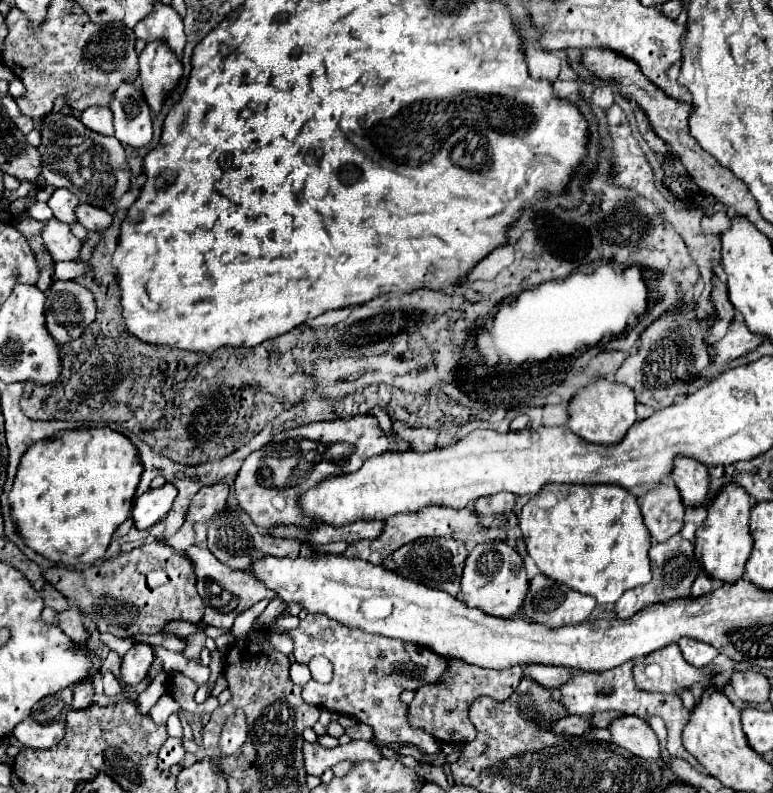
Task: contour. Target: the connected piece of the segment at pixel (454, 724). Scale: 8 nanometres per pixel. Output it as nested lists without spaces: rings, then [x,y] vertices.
[[[450,659],[450,665],[452,665],[452,677],[448,677],[444,685],[426,685],[424,689],[416,691],[416,697],[408,707],[408,723],[416,729],[424,729],[434,739],[442,739],[442,743],[464,745],[474,739],[474,725],[468,719],[468,709],[472,701],[480,695],[488,695],[492,699],[498,699],[500,703],[506,701],[516,691],[522,679],[522,667],[492,671],[456,659]]]

